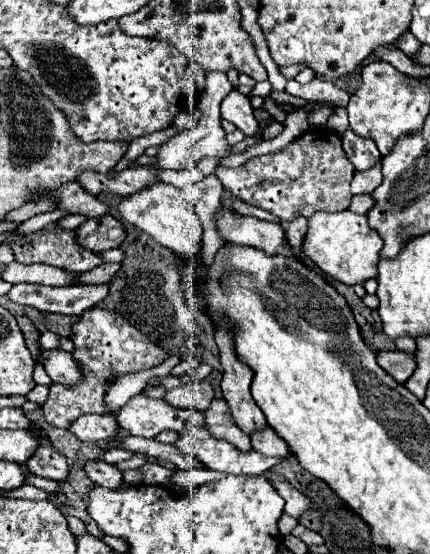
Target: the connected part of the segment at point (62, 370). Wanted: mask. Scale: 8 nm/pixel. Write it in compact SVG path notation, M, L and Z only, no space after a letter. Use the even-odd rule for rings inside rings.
M46 350L44 370L52 378L52 382L62 386L76 386L80 384L80 380L84 380L84 372L80 364L74 360L70 352L64 350Z

